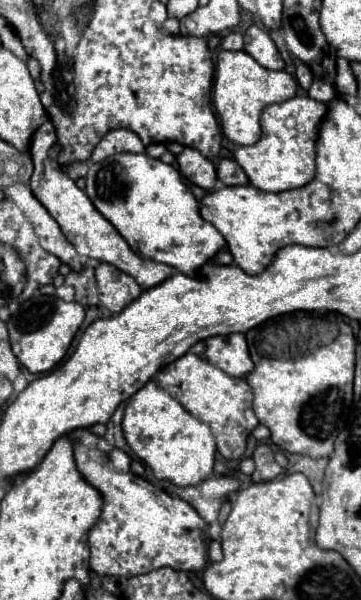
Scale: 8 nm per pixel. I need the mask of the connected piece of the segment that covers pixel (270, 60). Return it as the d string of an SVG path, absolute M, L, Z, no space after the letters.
M252 25L244 33L244 39L246 39L244 51L248 51L262 67L266 67L266 69L284 69L284 61L278 55L268 31Z

